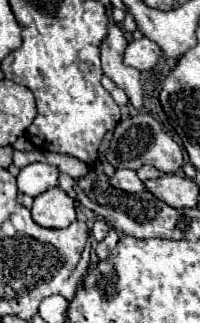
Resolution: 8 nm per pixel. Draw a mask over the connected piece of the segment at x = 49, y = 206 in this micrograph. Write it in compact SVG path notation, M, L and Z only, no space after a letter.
M51 188L33 200L33 220L45 228L67 228L75 220L75 200L61 188Z

